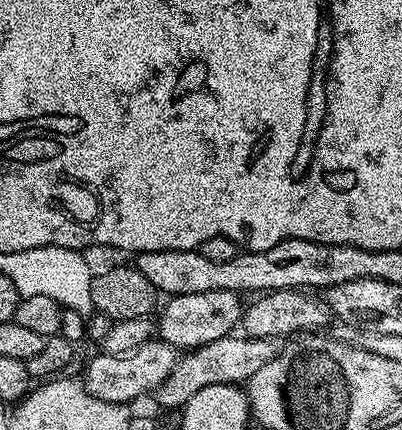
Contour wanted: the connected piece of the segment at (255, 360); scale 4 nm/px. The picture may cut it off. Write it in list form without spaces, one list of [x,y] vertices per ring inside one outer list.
[[[236,337],[214,340],[214,344],[206,344],[185,353],[177,361],[174,372],[170,372],[170,376],[166,376],[166,380],[162,380],[162,384],[155,390],[155,397],[160,397],[160,402],[164,406],[183,408],[190,396],[194,396],[194,392],[202,392],[202,388],[210,384],[247,383],[248,379],[254,376],[254,372],[262,368],[262,364],[270,364],[270,360],[280,355],[282,342],[279,338]]]

